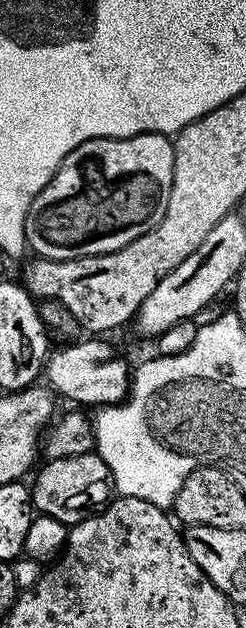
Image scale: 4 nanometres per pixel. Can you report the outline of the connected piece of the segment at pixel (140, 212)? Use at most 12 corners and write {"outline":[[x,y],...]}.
{"outline":[[92,138],[25,217],[53,262],[121,250],[167,212],[173,142]]}

